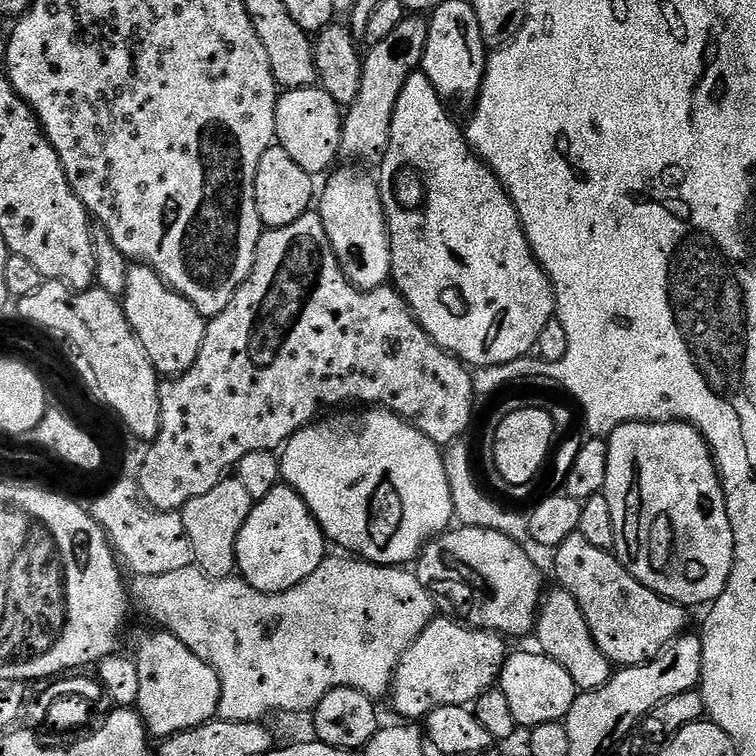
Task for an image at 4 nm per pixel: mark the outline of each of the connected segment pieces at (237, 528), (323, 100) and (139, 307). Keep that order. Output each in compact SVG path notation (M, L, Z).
M228 474L218 482L218 486L206 490L206 494L199 498L190 498L190 502L180 509L179 514L193 548L195 567L202 569L210 578L225 580L237 571L238 534L242 534L242 526L246 526L246 518L250 518L253 503L250 493L243 488L242 482L238 482L236 475Z
M289 88L276 102L275 143L286 150L286 154L290 154L290 158L294 158L302 170L313 174L327 173L337 163L336 156L341 155L341 123L342 109L324 88Z
M142 263L129 267L122 303L138 342L142 342L161 377L175 378L194 366L194 358L198 358L198 350L202 350L202 338L208 329L206 317L177 294L154 269Z

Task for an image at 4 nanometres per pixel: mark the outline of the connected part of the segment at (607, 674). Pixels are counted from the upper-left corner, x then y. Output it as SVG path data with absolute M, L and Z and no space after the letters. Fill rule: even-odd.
M553 586L547 589L546 595L541 599L536 618L534 637L538 643L539 651L549 656L570 678L574 678L580 692L593 692L606 686L612 677L614 665L612 661L598 650L598 642L594 642L594 634L590 634L590 626L574 598L565 588Z

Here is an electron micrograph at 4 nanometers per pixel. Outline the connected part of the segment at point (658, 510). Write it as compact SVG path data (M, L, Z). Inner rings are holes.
M632 420L628 424L618 426L607 437L608 461L606 462L606 482L604 483L604 497L610 502L610 514L614 518L616 527L615 555L619 557L628 573L642 582L650 590L654 590L659 596L665 596L673 600L675 604L693 606L692 604L711 605L722 590L726 590L726 582L730 578L730 570L734 566L734 530L730 526L730 518L726 514L726 498L724 487L720 485L720 473L712 459L712 452L708 449L708 443L702 438L702 434L693 424L685 424L683 420Z

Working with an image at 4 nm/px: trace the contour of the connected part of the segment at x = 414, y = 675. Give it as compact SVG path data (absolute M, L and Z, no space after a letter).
M434 618L418 634L418 638L402 654L400 665L392 679L390 689L390 701L392 708L397 712L397 717L408 722L416 722L427 717L429 712L438 706L468 706L481 696L485 690L493 687L500 679L502 666L507 662L510 655L509 641L499 632L493 632L486 628L474 628L456 618Z

